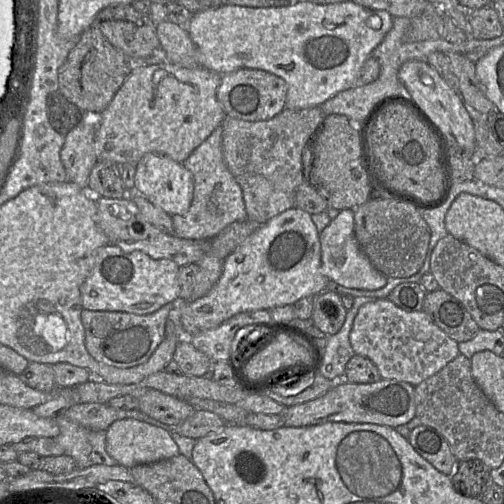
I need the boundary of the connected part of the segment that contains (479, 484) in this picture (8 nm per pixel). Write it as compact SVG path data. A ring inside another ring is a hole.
M477 459L458 461L450 476L454 489L467 497L481 497L490 484L490 470Z

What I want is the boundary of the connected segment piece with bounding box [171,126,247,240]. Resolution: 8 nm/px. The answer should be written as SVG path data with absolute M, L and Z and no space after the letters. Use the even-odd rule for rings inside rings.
M221 126L216 127L183 164L193 175L193 198L185 215L171 216L174 235L190 240L210 240L231 223L247 219L242 189L223 157Z

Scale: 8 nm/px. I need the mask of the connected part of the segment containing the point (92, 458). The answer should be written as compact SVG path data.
M63 414L55 417L60 429L55 438L64 450L64 454L72 457L77 468L93 465L117 465L106 450L106 431L87 429L67 419Z

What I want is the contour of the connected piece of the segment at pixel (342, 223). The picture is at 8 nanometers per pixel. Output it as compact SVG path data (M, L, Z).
M352 209L341 210L319 233L319 240L321 247L320 271L329 279L330 283L359 290L378 290L386 285L388 277L373 266L355 238Z

